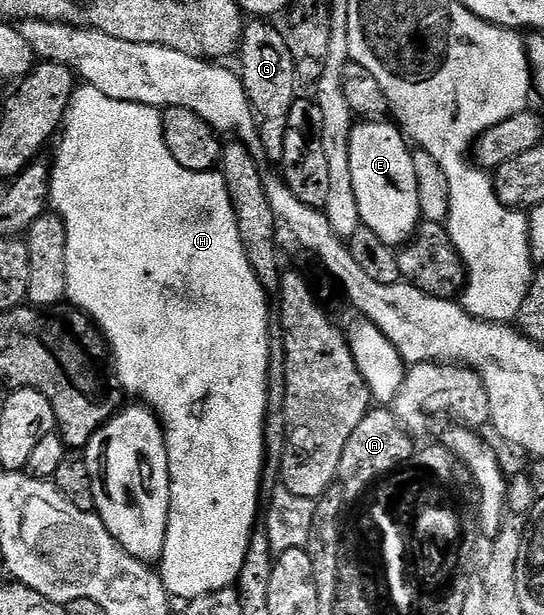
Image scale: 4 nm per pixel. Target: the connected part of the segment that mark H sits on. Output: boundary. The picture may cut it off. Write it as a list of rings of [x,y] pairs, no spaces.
[[[81,83],[73,91],[73,98],[69,104],[69,110],[65,112],[64,122],[59,130],[61,142],[57,145],[57,154],[51,160],[51,172],[49,174],[49,205],[52,212],[61,218],[67,231],[67,291],[65,296],[68,304],[78,305],[76,308],[80,312],[86,313],[93,320],[93,324],[101,330],[102,337],[107,342],[108,352],[111,354],[111,365],[115,370],[116,384],[120,385],[126,394],[134,393],[138,402],[144,403],[148,408],[154,410],[165,430],[165,446],[167,447],[167,459],[169,460],[169,490],[171,499],[169,500],[169,522],[167,523],[167,539],[163,547],[163,555],[159,562],[159,576],[161,582],[165,585],[165,591],[170,598],[185,597],[192,599],[194,597],[205,596],[209,592],[217,592],[220,589],[228,589],[236,582],[240,575],[240,569],[244,565],[245,556],[248,553],[249,541],[255,532],[253,524],[257,521],[257,504],[261,501],[263,495],[262,473],[265,469],[265,445],[264,445],[264,423],[266,413],[268,412],[268,357],[269,357],[269,323],[271,314],[269,314],[269,301],[266,289],[260,285],[251,263],[247,259],[247,251],[243,247],[243,239],[239,239],[239,227],[235,219],[235,211],[231,207],[231,199],[227,195],[227,183],[219,171],[210,171],[200,173],[199,171],[187,171],[187,167],[179,167],[167,151],[167,143],[163,139],[163,129],[161,127],[161,113],[154,106],[140,105],[139,103],[127,103],[119,99],[107,99],[103,91],[95,91],[95,87]]]

